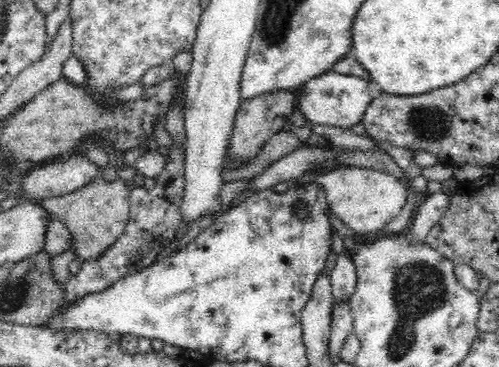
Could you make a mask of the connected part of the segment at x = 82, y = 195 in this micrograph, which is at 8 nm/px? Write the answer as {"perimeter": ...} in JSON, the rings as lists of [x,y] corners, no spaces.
{"perimeter":[[[120,177],[115,181],[95,181],[95,183],[89,183],[77,191],[73,191],[73,193],[43,199],[38,205],[65,223],[72,233],[76,259],[87,263],[87,261],[101,257],[125,233],[130,217],[128,185],[129,183]]]}

